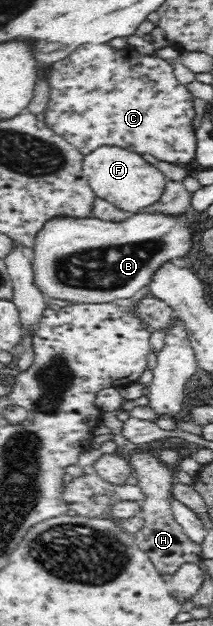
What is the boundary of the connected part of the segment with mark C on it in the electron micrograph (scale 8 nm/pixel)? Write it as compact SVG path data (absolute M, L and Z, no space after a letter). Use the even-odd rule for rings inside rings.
M107 43L80 46L80 50L74 50L64 60L50 65L46 79L50 96L43 122L83 155L99 146L119 146L139 155L152 154L158 160L172 164L186 164L195 158L197 149L196 130L192 125L196 116L194 97L172 71L167 60L143 56L129 45L123 50L114 49Z

